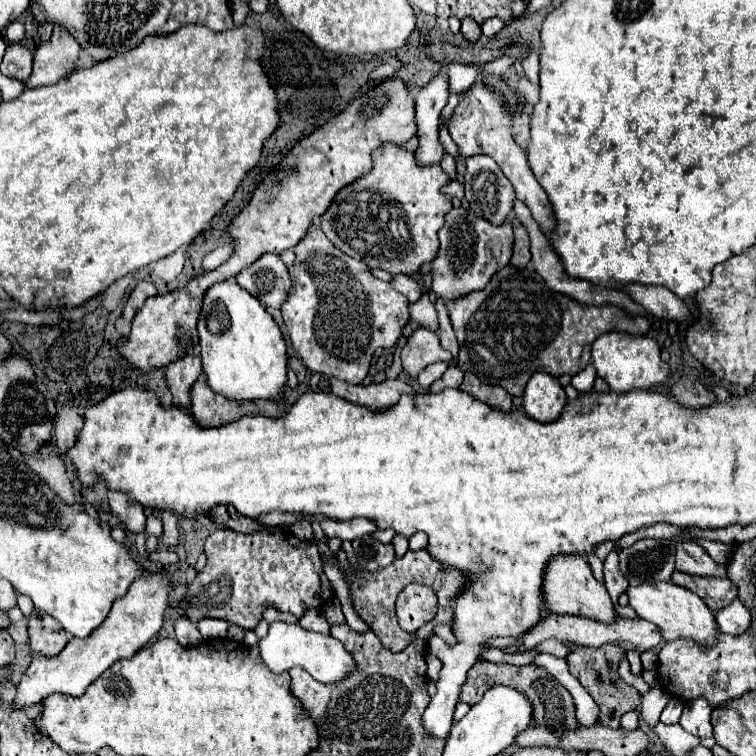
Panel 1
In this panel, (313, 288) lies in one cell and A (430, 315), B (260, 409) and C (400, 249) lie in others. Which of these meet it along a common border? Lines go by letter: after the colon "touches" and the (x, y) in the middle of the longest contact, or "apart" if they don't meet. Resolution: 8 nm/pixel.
A: touches (409, 311)
B: apart
C: touches (343, 251)

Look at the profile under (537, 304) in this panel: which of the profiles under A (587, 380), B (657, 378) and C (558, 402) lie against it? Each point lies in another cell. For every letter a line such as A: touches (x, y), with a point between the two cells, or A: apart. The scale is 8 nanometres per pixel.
A: touches (581, 369)
B: touches (613, 332)
C: touches (532, 375)

